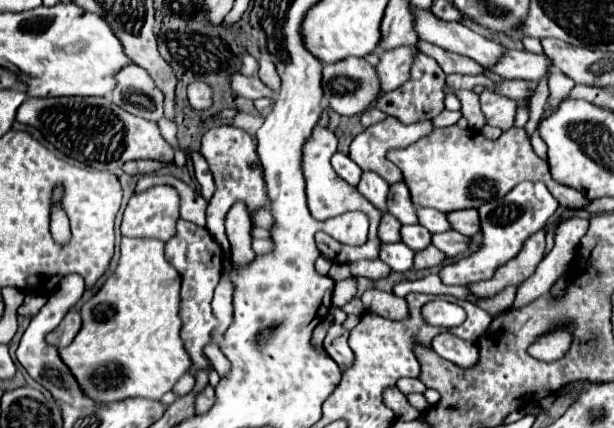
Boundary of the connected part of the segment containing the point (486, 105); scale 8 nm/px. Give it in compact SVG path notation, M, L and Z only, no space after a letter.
M481 92L481 112L487 118L489 126L497 126L503 132L515 126L515 112L517 102L511 98L505 98L495 92Z

